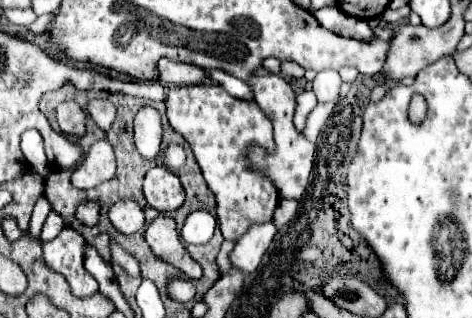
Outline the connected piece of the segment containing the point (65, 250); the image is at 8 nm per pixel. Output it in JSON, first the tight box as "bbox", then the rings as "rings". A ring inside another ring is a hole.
{"bbox":[44,226,98,298],"rings":[[[64,226],[54,240],[44,242],[44,258],[48,260],[50,268],[68,280],[76,298],[88,298],[98,292],[96,278],[84,268],[86,240],[74,228]]]}

